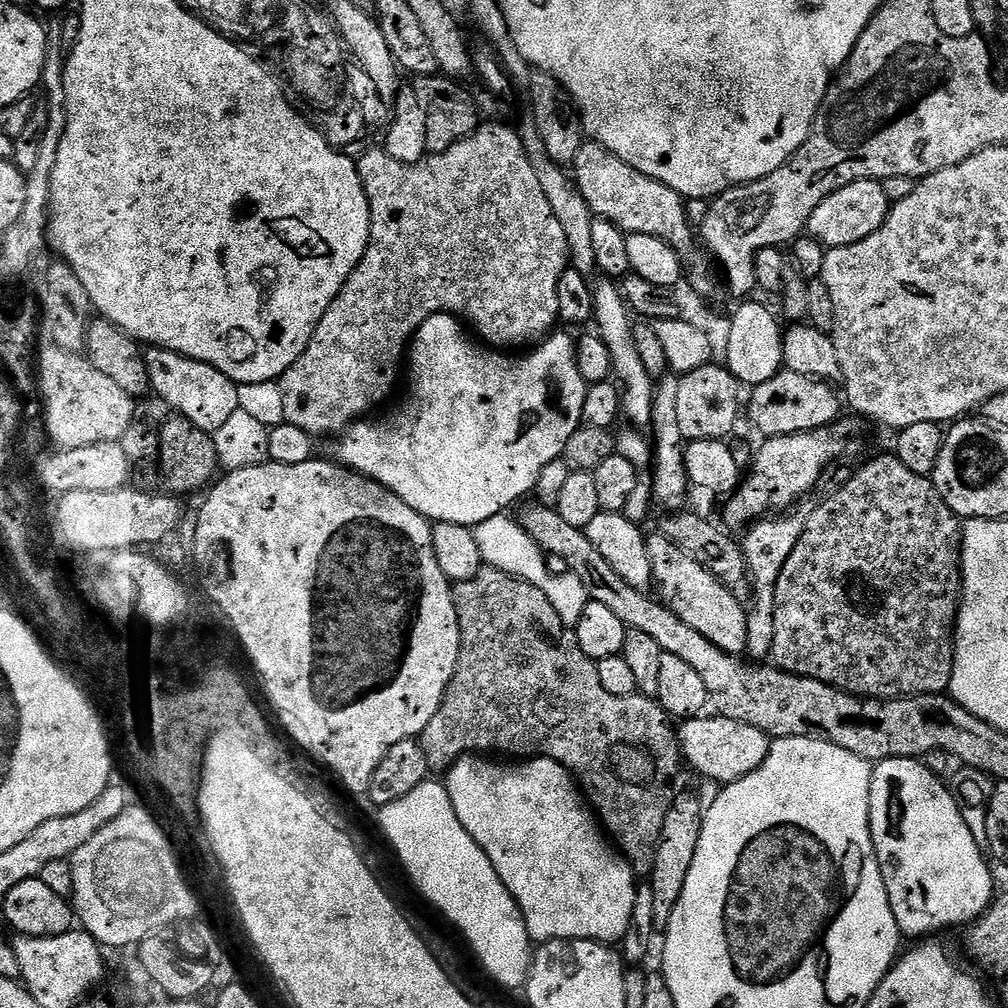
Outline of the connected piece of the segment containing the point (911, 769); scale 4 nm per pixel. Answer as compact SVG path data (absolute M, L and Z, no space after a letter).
M889 758L873 767L870 830L878 866L882 870L882 882L886 882L886 894L890 898L894 918L905 937L928 938L931 932L940 932L943 928L956 928L959 924L967 926L987 912L994 899L993 869L988 869L989 861L982 845L974 834L970 834L968 820L962 818L962 810L952 797L951 787L924 762L916 758Z

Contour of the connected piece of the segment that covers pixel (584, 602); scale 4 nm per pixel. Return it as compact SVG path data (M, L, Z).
M501 514L494 518L486 518L486 522L475 525L476 541L478 550L482 550L482 558L485 565L490 568L497 568L511 576L517 576L520 580L530 582L530 586L538 586L546 598L550 598L550 603L554 610L558 610L558 618L566 622L569 626L574 626L578 618L582 618L582 610L588 605L588 587L579 578L567 570L561 571L561 576L548 569L546 553L526 534L526 530L520 525L519 519L511 515Z

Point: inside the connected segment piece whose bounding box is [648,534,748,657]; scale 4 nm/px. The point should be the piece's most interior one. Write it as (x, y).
(701, 599)

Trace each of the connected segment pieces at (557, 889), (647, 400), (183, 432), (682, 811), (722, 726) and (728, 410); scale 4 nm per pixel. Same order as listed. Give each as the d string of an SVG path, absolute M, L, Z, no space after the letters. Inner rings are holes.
M465 754L447 769L446 787L450 794L450 802L454 806L454 814L458 814L458 822L462 822L466 834L470 834L470 838L478 842L486 858L490 858L498 878L502 878L506 890L510 890L514 902L520 907L520 913L526 922L528 937L537 945L549 944L551 940L597 940L600 944L612 946L623 941L626 930L630 926L630 918L634 914L638 877L632 871L631 863L617 851L613 841L602 831L602 825L592 805L588 803L572 773L567 772L558 761L547 758L528 758L523 762L508 762L512 764L495 764L492 760L495 759L485 758L480 754Z
M600 282L596 284L596 315L594 317L595 327L602 342L610 350L613 373L618 377L622 385L622 412L625 417L633 420L635 427L640 430L647 429L652 422L652 398L654 395L654 380L646 374L642 367L642 361L638 358L638 349L634 346L633 317L630 315L628 303L624 301L623 291L615 283ZM600 327L600 328L599 328ZM624 383L624 384L623 384Z
M159 398L135 405L122 443L132 463L135 483L146 492L177 498L185 498L191 492L203 493L217 479L221 467L213 437Z
M680 794L670 806L666 822L662 822L662 838L658 838L658 854L654 858L654 870L650 877L657 929L667 929L668 919L674 914L674 906L678 906L678 898L682 898L682 890L686 890L686 877L690 874L690 865L698 851L698 838L702 838L705 811L705 805L700 805L698 797Z
M719 714L705 715L703 718L688 718L679 725L680 751L683 759L696 772L701 772L708 780L717 780L717 785L732 784L746 778L762 762L766 762L770 737L754 726L734 722Z
M713 362L702 366L693 372L686 372L680 376L678 386L678 422L681 422L682 434L685 441L693 440L724 440L736 428L736 419L742 416L742 400L740 404L740 389L742 384L731 375L727 367L718 366Z

